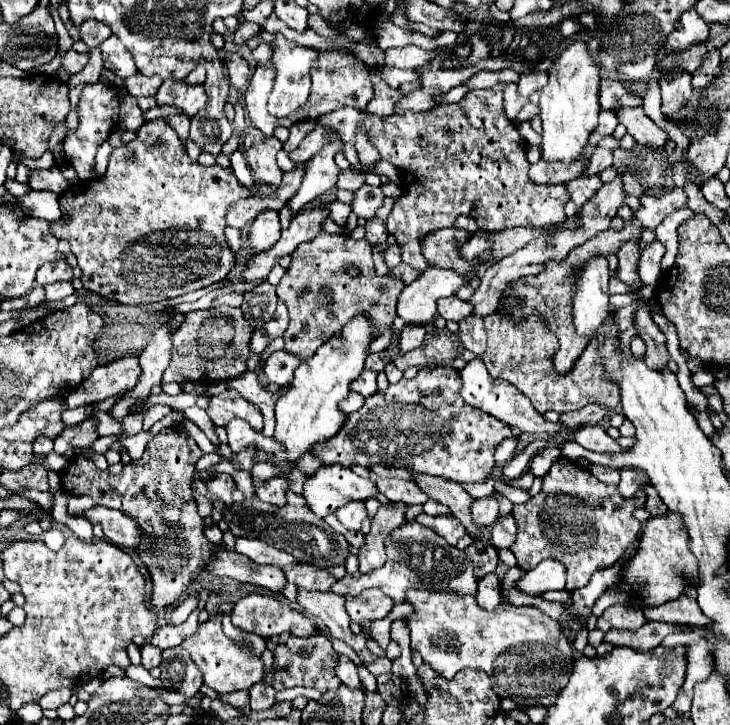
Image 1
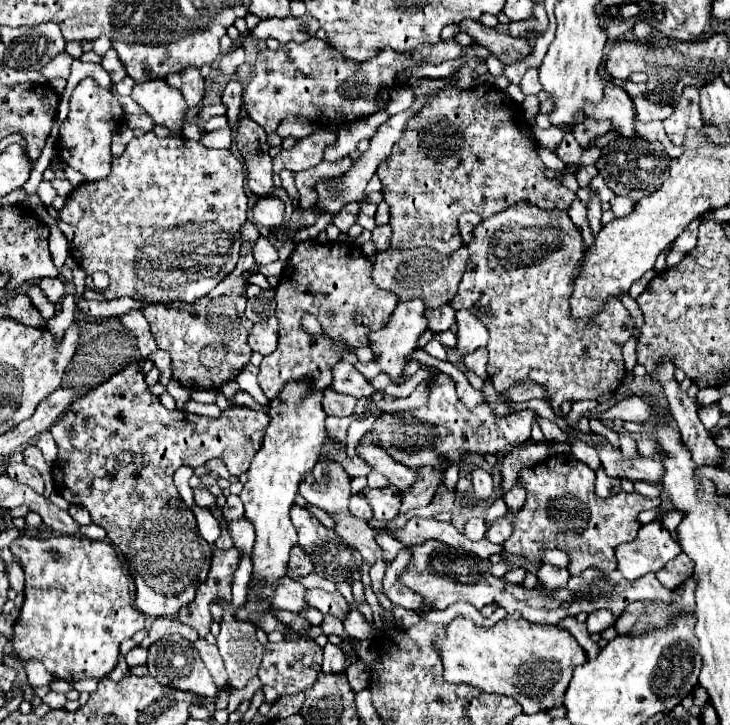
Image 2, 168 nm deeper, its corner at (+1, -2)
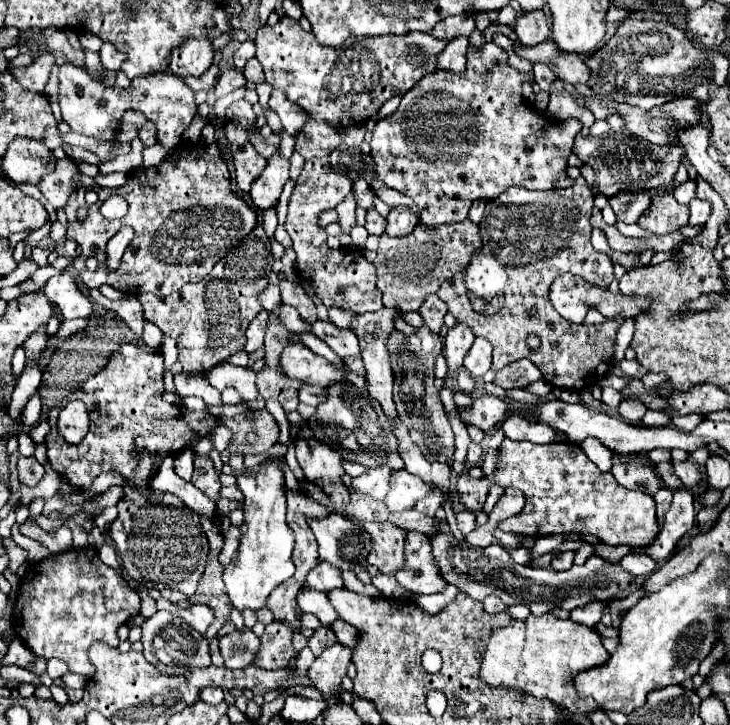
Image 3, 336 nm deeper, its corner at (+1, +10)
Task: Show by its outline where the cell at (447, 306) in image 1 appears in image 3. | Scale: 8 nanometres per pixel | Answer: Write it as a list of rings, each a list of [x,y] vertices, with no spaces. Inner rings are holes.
[[[432,294],[432,296],[428,296],[428,298],[424,300],[424,304],[420,306],[418,314],[422,316],[424,324],[426,324],[432,332],[440,332],[440,328],[442,328],[442,324],[444,324],[444,316],[446,316],[446,304],[440,302],[436,294]]]

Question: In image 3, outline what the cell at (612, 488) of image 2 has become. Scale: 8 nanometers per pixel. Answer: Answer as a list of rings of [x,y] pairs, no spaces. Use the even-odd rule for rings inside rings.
[[[586,438],[584,444],[580,444],[580,448],[584,448],[584,454],[594,462],[598,464],[598,468],[602,472],[608,472],[612,468],[612,452],[596,438]]]

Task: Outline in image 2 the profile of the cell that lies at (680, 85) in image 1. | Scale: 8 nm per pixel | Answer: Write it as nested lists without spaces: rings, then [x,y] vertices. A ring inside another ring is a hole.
[[[686,86],[684,88],[682,96],[672,104],[672,116],[668,116],[664,120],[666,134],[676,146],[682,144],[688,126],[692,126],[692,128],[700,128],[702,126],[698,88],[694,88],[694,86]]]

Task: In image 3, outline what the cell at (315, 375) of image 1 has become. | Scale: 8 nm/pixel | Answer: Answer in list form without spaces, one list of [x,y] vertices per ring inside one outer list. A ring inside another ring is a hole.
[[[268,458],[256,476],[238,476],[238,488],[244,492],[244,524],[240,526],[242,538],[236,558],[224,570],[222,580],[232,606],[240,612],[246,608],[254,612],[264,608],[268,594],[294,574],[294,534],[286,524],[284,476],[278,462],[284,462],[284,458]]]

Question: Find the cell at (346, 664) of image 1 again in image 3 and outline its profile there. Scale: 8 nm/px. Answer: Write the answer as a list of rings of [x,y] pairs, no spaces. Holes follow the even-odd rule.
[[[326,626],[314,630],[314,634],[308,638],[308,646],[316,656],[320,656],[320,652],[324,652],[324,648],[330,648],[334,642],[336,642],[336,636]]]

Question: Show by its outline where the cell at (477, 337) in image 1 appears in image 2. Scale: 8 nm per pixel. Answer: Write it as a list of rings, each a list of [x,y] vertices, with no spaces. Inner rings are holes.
[[[478,348],[478,350],[470,352],[470,354],[466,354],[462,360],[464,360],[466,368],[472,370],[472,372],[476,372],[482,380],[488,378],[486,376],[486,362],[488,362],[488,350],[486,348]]]

